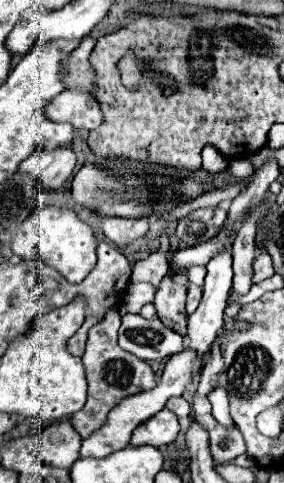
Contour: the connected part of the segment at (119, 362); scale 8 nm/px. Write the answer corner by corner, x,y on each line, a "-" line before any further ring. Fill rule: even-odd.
130,282
124,290
118,292
116,296
116,302
114,306
106,312
104,320
98,322
90,336
88,336
88,342
86,342
86,352
82,356
82,362
84,362
84,368
86,368
86,380
88,380
88,402
84,406
84,410
80,414
74,414
70,418
74,430
80,434
80,438
88,438
92,432
100,430
100,426
104,426
106,418
108,418
108,412
120,404
122,398
126,396
132,396
136,392
142,392
142,390
152,390
156,386
156,376
154,376
154,370
150,368
148,362
136,358
134,354
128,354
126,350
122,350
118,346
118,338
116,338
116,332
120,328
120,318
124,314
128,314
128,290
130,290

